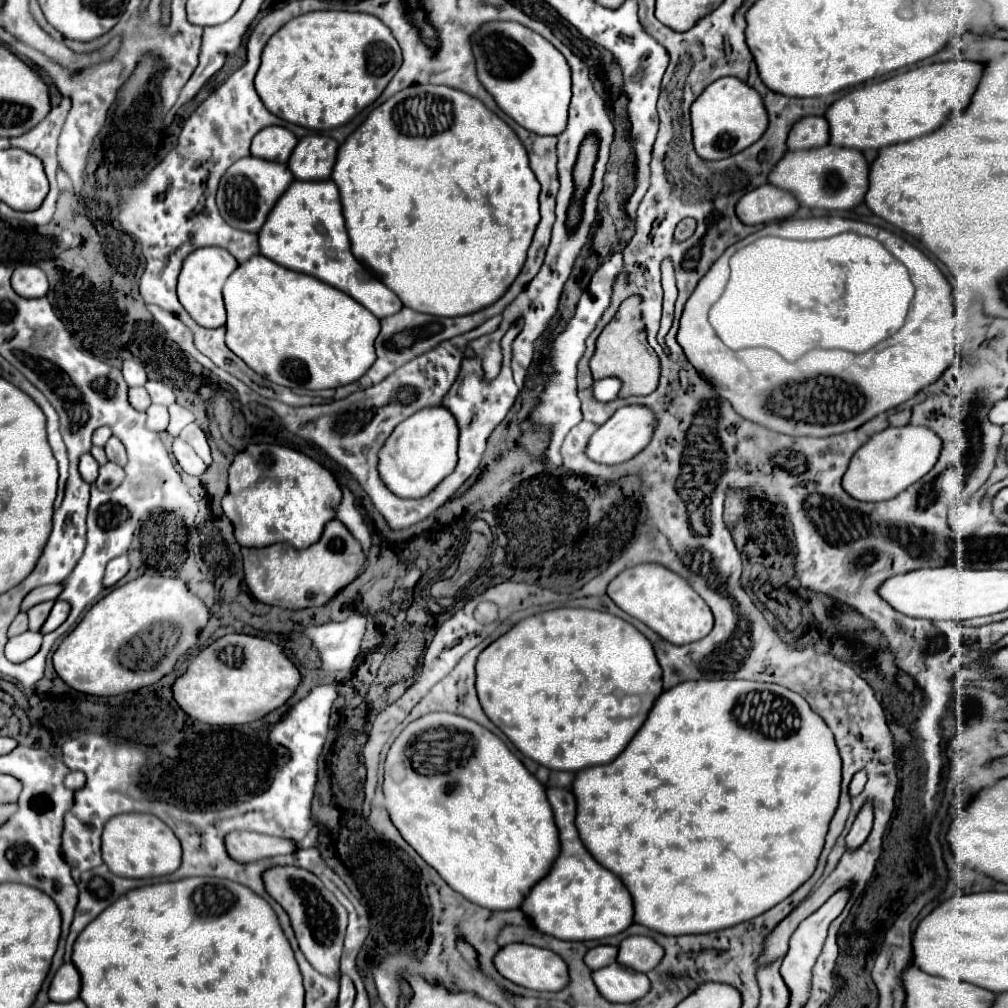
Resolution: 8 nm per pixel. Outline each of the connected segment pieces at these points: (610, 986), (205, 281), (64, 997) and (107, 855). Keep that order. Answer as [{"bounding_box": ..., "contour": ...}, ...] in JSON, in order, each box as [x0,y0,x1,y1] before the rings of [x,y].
[{"bounding_box":[593,962,649,1002],"contour":[[[619,962],[593,972],[593,980],[601,996],[607,998],[609,1002],[633,1002],[649,992],[647,974],[629,970]]]},{"bounding_box":[177,248,239,328],"contour":[[[197,248],[191,252],[185,262],[183,270],[179,274],[177,284],[177,296],[183,308],[191,314],[191,318],[203,326],[203,328],[219,328],[225,324],[225,306],[223,306],[223,284],[229,278],[229,274],[239,266],[239,262],[225,250],[225,248]]]},{"bounding_box":[49,964,81,1002],"contour":[[[63,964],[51,980],[51,988],[49,988],[51,1002],[77,1000],[79,992],[81,992],[81,980],[79,978],[81,978],[79,970],[73,964]]]},{"bounding_box":[103,814,181,878],"contour":[[[121,814],[113,816],[103,830],[103,862],[125,878],[167,876],[181,864],[181,844],[173,830],[153,814]]]}]

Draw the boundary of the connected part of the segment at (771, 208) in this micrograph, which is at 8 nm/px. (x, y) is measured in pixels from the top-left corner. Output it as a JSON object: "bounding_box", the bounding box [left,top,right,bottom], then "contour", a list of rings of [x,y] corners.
{"bounding_box":[737,184,799,224],"contour":[[[769,184],[745,194],[737,204],[737,216],[743,224],[767,224],[773,220],[791,218],[797,210],[799,202],[793,194]]]}

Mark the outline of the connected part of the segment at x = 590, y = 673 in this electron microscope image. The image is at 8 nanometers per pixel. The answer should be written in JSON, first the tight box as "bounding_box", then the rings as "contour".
{"bounding_box":[477,608,663,772],"contour":[[[557,608],[517,622],[477,658],[477,694],[485,714],[531,760],[551,768],[579,772],[613,762],[663,692],[661,666],[651,642],[629,622],[599,610]]]}

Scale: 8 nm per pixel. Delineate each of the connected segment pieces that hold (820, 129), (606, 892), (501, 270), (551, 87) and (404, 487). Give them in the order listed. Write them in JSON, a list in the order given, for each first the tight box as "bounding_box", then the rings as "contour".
[{"bounding_box":[789,116,829,150],"contour":[[[821,116],[801,118],[789,132],[789,150],[809,150],[829,144],[829,124]]]},{"bounding_box":[521,788,635,940],"contour":[[[549,788],[547,796],[559,828],[561,854],[549,874],[533,886],[521,910],[533,920],[539,932],[559,940],[601,940],[627,930],[635,922],[633,898],[625,884],[611,870],[603,868],[583,846],[575,826],[577,802],[573,792],[565,788]]]},{"bounding_box":[331,84,539,316],"contour":[[[431,84],[409,86],[397,92],[393,98],[389,98],[385,104],[377,106],[369,114],[369,118],[339,146],[337,164],[333,168],[331,178],[341,192],[343,216],[345,216],[353,256],[365,266],[369,266],[373,274],[381,278],[381,282],[389,286],[407,308],[431,316],[465,316],[497,302],[513,284],[515,276],[521,272],[525,264],[527,248],[531,246],[539,222],[539,182],[533,170],[529,168],[527,152],[521,140],[495,112],[489,112],[489,108],[483,106],[481,100],[449,86],[431,86]]]},{"bounding_box":[471,22,571,136],"contour":[[[491,22],[473,34],[471,44],[479,82],[509,118],[539,136],[557,136],[565,130],[571,102],[571,70],[551,42],[517,22]]]},{"bounding_box":[379,406,459,498],"contour":[[[429,406],[403,420],[379,452],[379,474],[385,486],[401,498],[423,498],[457,464],[459,424],[443,406]]]}]

